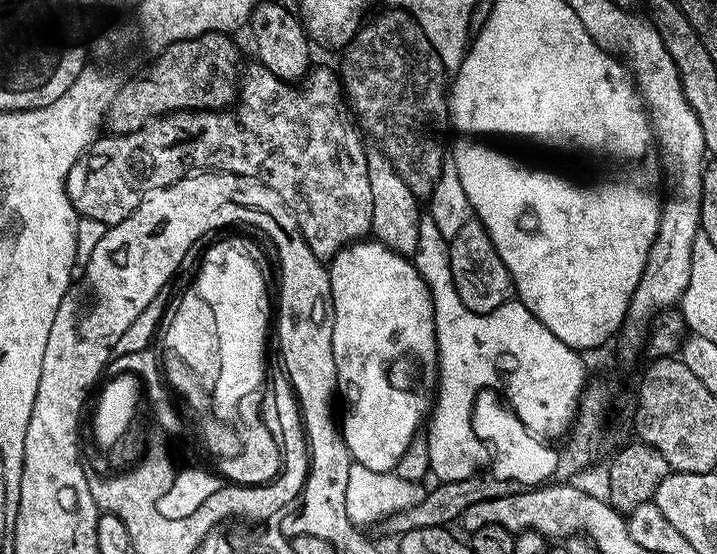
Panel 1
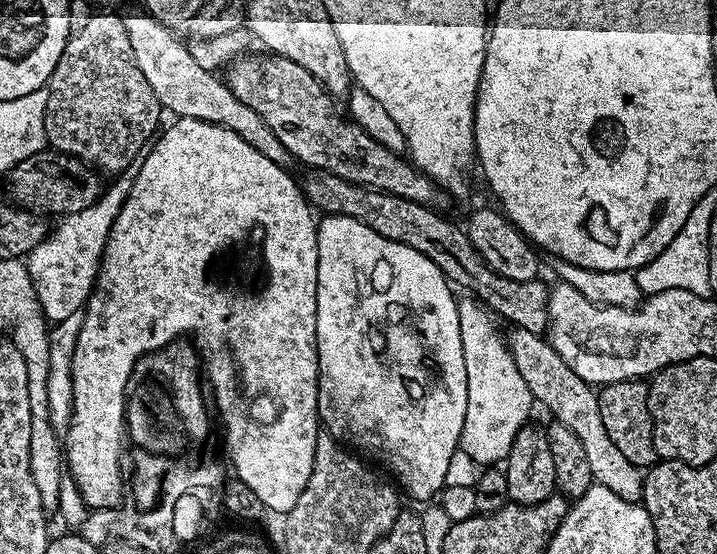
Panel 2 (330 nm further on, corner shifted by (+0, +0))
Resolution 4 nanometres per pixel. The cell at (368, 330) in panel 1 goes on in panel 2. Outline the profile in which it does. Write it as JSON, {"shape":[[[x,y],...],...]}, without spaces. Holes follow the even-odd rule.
{"shape":[[[325,215],[316,225],[316,237],[318,238],[318,286],[316,287],[316,357],[318,358],[318,406],[316,407],[316,415],[323,427],[341,444],[351,445],[352,436],[356,439],[356,444],[360,448],[365,448],[368,452],[373,452],[390,471],[396,475],[395,483],[399,485],[405,493],[409,492],[416,500],[428,500],[439,497],[444,491],[446,482],[446,470],[450,467],[450,458],[454,458],[454,454],[460,447],[460,435],[462,434],[462,422],[466,418],[466,398],[468,397],[468,379],[466,378],[466,362],[462,358],[462,330],[458,326],[458,303],[457,297],[452,297],[454,293],[453,285],[442,274],[442,270],[438,270],[438,266],[434,266],[434,262],[430,262],[430,258],[426,258],[426,254],[418,254],[418,250],[414,250],[410,246],[402,246],[402,242],[390,242],[386,238],[382,238],[382,234],[374,234],[374,230],[370,230],[370,226],[362,226],[362,222],[358,222],[352,217],[346,216],[330,216]]]}

